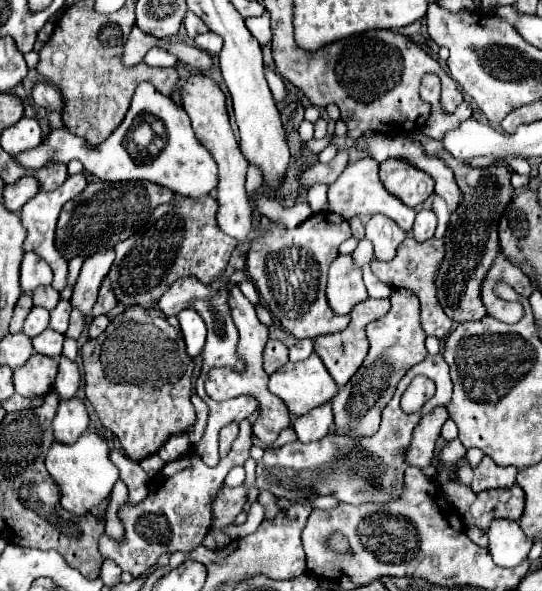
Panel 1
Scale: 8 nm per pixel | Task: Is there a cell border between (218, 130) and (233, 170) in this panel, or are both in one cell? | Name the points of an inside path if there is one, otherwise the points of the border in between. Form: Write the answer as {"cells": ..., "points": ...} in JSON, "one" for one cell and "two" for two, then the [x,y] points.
{"cells":"one","points":[[229,150]]}

